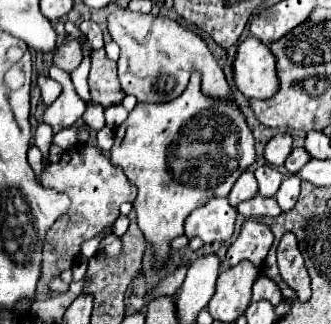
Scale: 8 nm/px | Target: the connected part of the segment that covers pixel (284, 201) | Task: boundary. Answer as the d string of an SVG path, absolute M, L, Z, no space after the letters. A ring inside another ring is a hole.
M289 175L283 179L283 183L275 195L275 199L283 211L289 211L295 205L295 201L299 197L299 189L301 189L301 179L297 175Z

